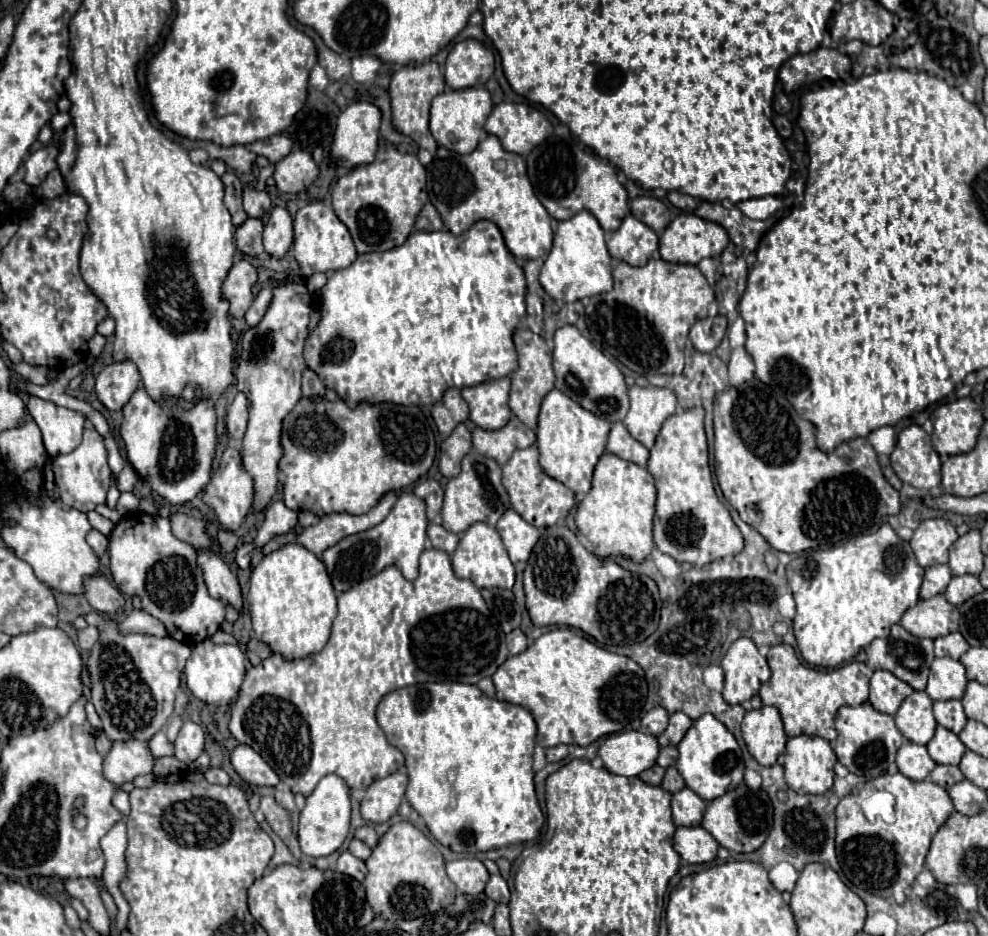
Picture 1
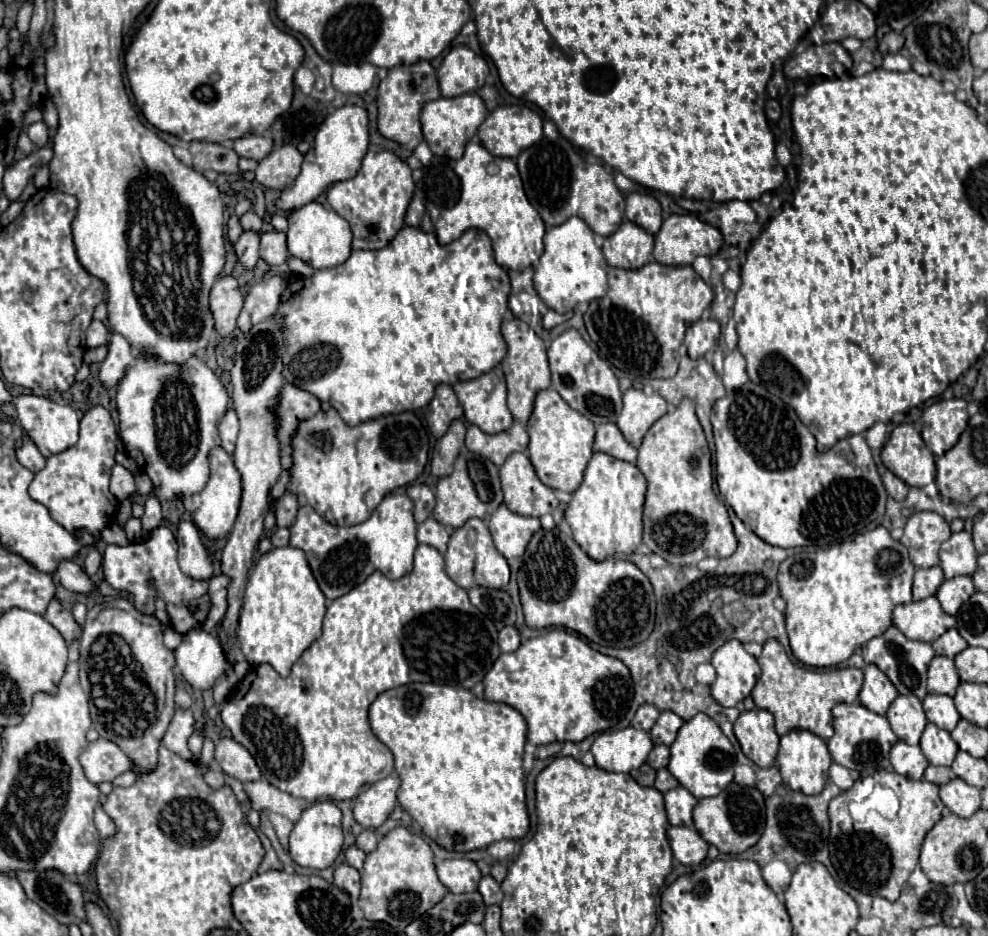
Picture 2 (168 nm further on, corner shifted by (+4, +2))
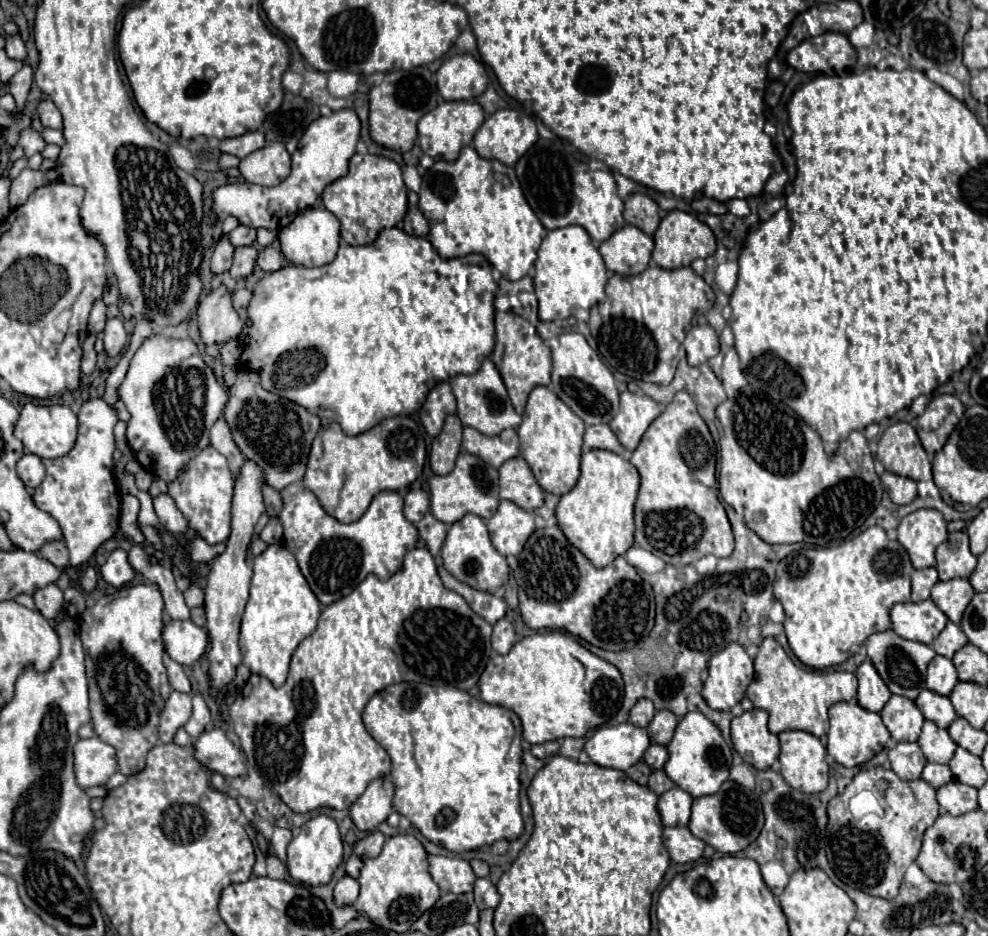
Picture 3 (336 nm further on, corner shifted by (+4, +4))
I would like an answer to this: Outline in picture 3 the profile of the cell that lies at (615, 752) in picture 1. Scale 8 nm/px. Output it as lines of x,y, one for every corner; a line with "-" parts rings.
620,723
616,727
600,727
586,741
584,751
592,763
600,767
612,767
626,771
638,763
648,749
650,739
646,729
632,723

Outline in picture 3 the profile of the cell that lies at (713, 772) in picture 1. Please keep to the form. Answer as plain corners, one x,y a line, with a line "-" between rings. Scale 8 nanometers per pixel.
700,711
688,713
678,721
674,737
668,745
668,761
664,763
664,773
678,785
684,787
692,797
712,795
728,779
732,765
732,751
726,745
720,729
706,719

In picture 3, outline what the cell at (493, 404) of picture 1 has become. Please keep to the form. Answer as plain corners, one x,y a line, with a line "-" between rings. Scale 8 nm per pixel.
484,359
474,375
456,375
454,379
450,379
450,385
458,403
458,417
462,425
474,427
484,435
498,435
500,431
514,429
522,423
522,415
518,417
518,413
514,411
504,381
500,379
500,373
490,359

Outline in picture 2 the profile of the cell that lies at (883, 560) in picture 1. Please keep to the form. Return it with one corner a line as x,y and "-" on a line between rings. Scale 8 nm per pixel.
882,525
840,545
818,551
802,551
788,557
780,565
778,585
780,595
786,601
786,631
794,657
810,667
834,667
846,661
860,645
878,637
892,625
892,609
896,605
912,601
914,571
916,567
908,557
908,549
900,541
892,539
888,529

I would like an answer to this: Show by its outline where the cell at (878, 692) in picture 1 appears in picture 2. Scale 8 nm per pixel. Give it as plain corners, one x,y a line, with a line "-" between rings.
868,665
864,669
864,685
860,691
860,703
868,707
870,711
884,715
890,707
890,703
898,697
898,689
892,685
892,681
876,669
876,665

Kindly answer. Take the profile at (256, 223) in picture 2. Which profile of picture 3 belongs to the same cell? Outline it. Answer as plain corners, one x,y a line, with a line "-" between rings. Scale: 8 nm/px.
238,225
234,231
228,233
228,239
234,247
244,247
244,245
254,245
256,241
256,231
252,227

